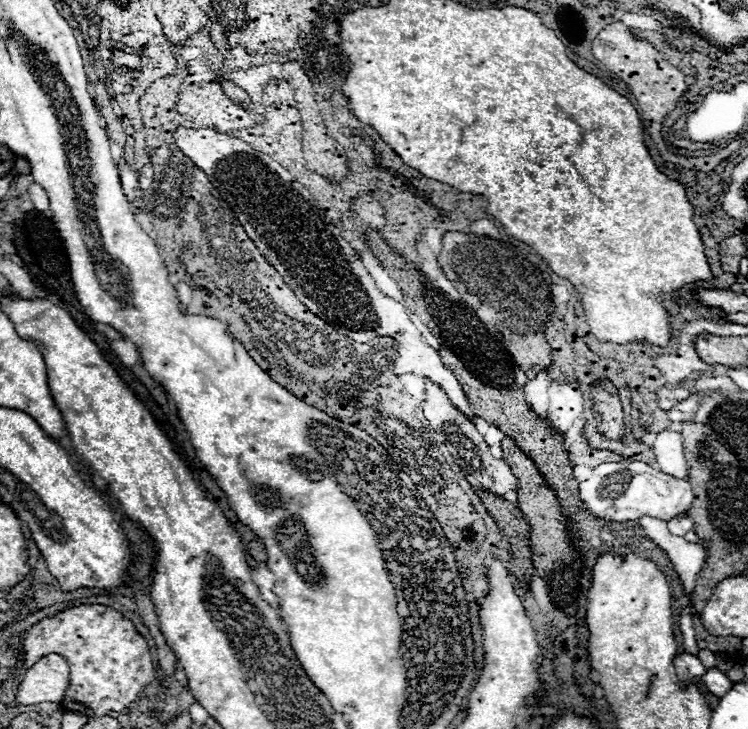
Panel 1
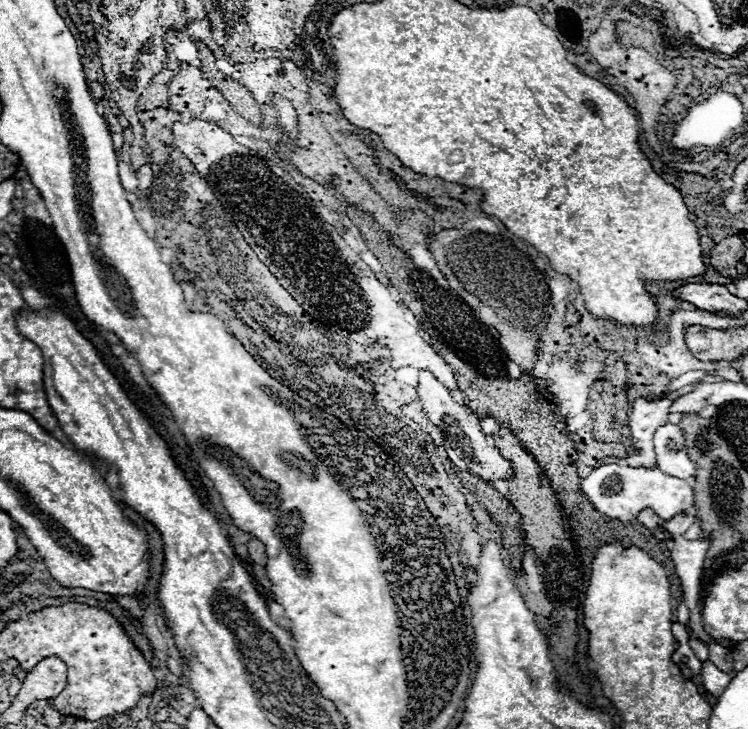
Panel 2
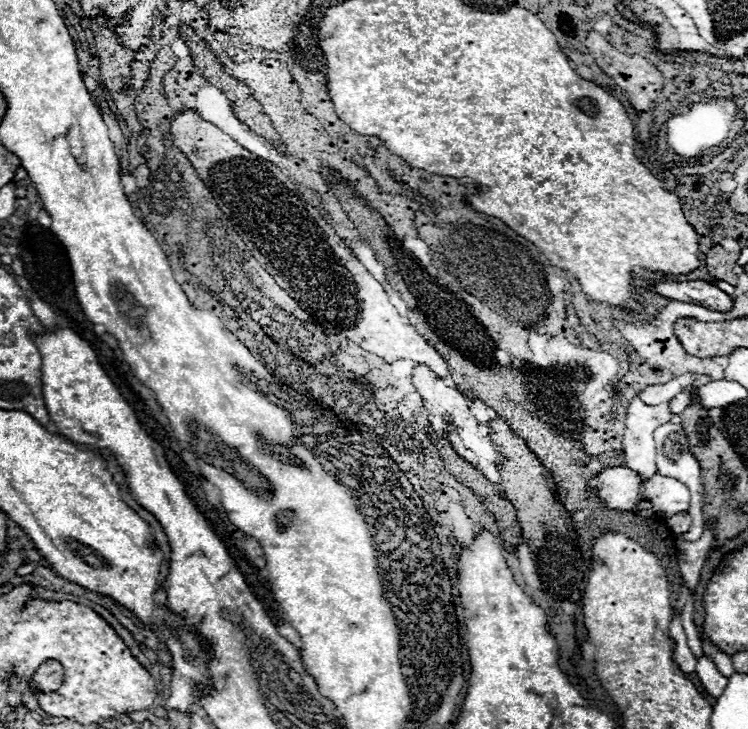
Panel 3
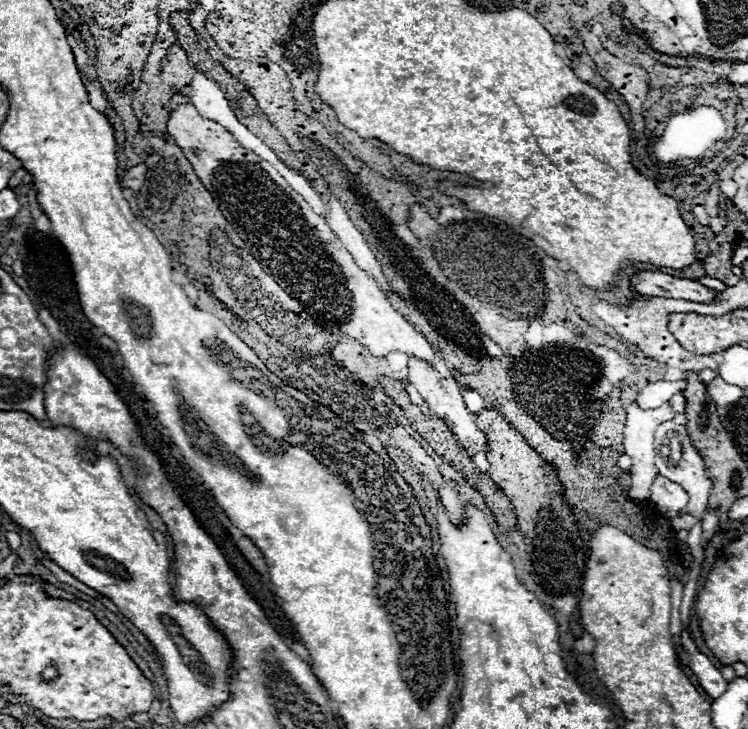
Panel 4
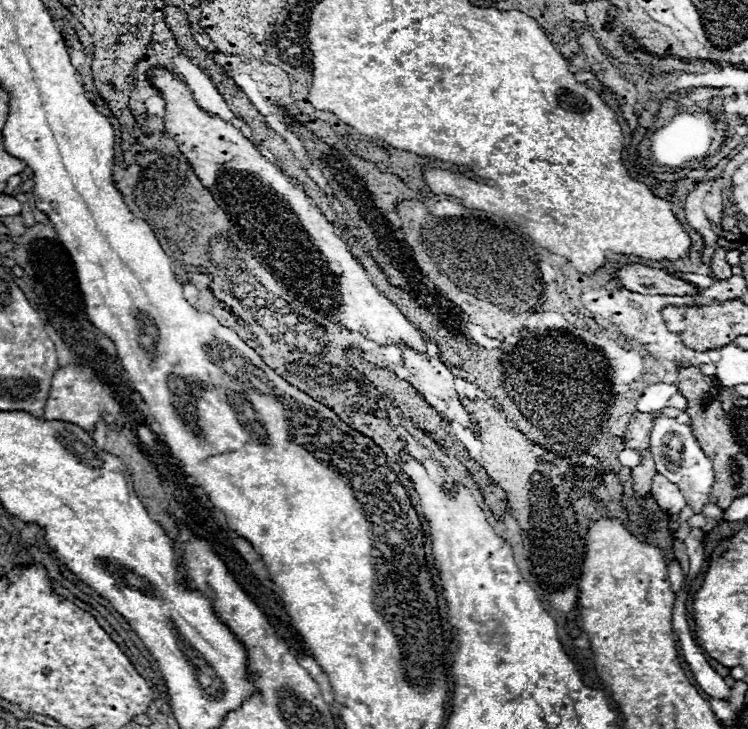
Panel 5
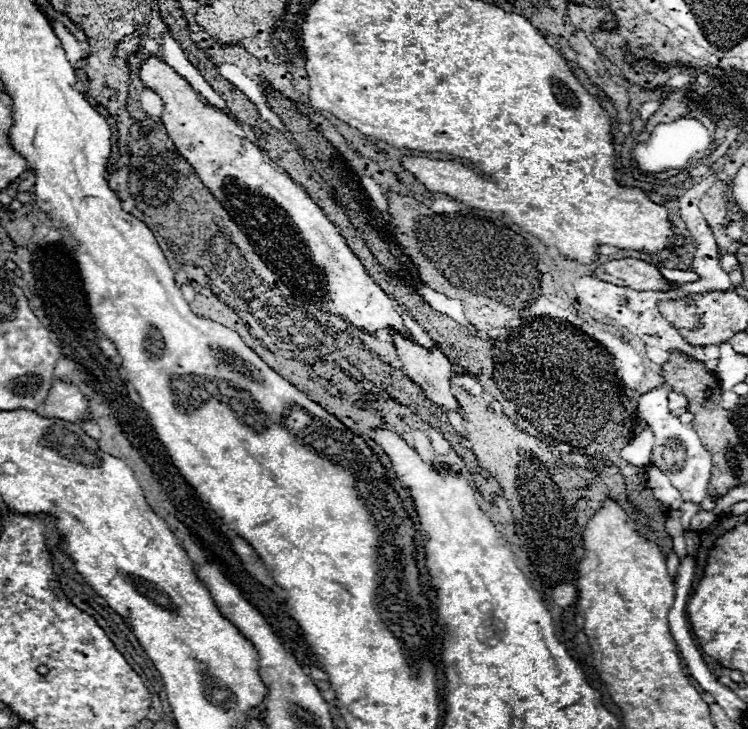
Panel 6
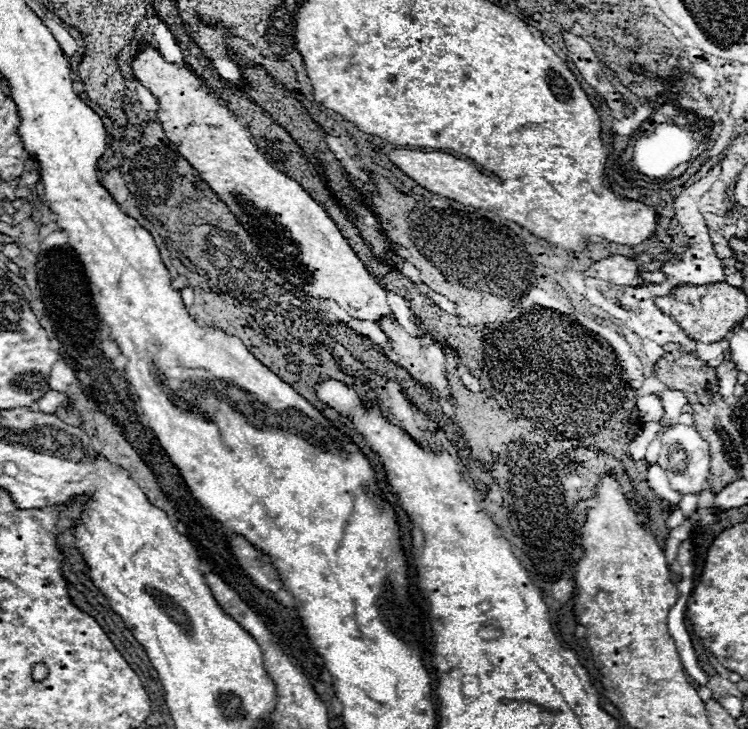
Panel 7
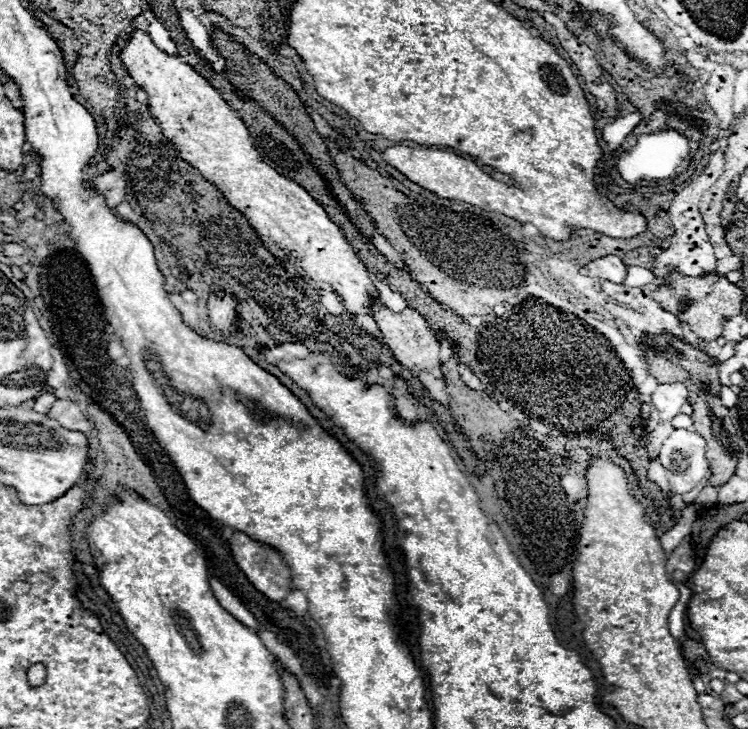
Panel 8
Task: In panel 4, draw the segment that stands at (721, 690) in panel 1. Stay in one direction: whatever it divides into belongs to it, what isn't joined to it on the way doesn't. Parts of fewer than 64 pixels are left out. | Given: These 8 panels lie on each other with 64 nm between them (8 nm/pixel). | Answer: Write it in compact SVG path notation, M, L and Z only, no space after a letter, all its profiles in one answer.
M686 630L682 632L682 646L688 650L688 654L690 654L690 658L692 658L690 668L692 668L692 672L698 676L700 686L702 686L712 698L722 696L722 694L726 692L726 688L728 688L728 682L722 678L722 674L720 674L718 668L710 662L710 658L708 658L706 654L702 654L702 652L696 650L696 646L694 646L694 642L690 640L690 636L688 636Z

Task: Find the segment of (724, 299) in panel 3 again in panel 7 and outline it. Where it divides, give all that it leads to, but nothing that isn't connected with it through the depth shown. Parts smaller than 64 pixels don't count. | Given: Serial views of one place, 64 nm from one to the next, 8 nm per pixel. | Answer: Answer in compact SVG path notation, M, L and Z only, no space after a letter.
M608 256L600 262L596 262L592 268L588 268L584 274L598 278L598 280L608 280L618 286L642 286L644 280L640 278L640 264L632 258L626 256Z

